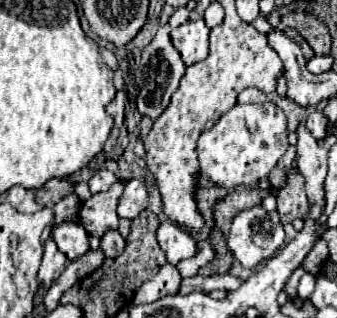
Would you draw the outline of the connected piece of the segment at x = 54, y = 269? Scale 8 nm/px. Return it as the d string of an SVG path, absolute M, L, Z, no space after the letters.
M49 239L47 245L45 245L41 269L39 269L41 283L47 285L47 287L51 287L59 279L59 275L65 271L65 267L67 267L67 257L57 249L55 241Z

